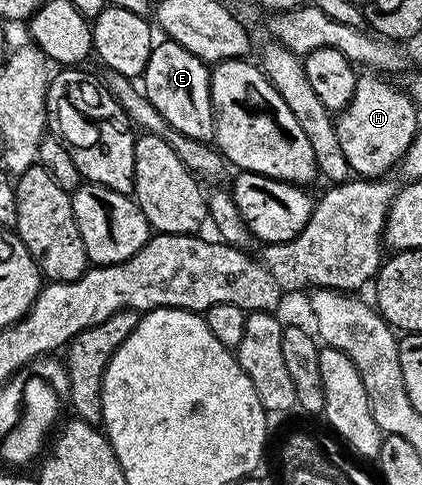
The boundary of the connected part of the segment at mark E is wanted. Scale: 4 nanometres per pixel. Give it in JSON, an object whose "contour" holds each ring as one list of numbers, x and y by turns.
{"contour":[[165,39,154,42,143,76,143,90,171,129,179,129,179,133,187,133,187,137,209,141,214,138,210,74,210,64,183,49,174,39]]}

